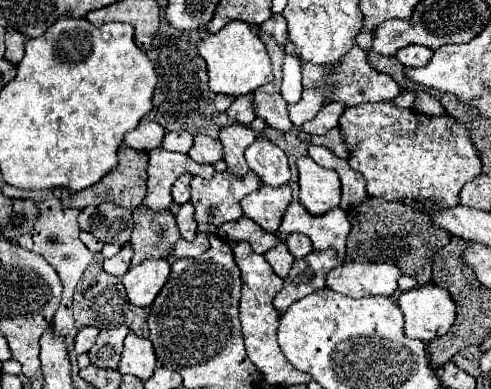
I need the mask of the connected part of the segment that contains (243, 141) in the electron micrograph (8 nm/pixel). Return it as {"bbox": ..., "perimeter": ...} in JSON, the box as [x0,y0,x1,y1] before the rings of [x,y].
{"bbox":[219,123,255,175],"perimeter":[[[241,123],[227,125],[219,131],[219,141],[223,145],[223,161],[235,175],[245,175],[249,171],[245,161],[245,149],[255,141],[255,133]]]}

